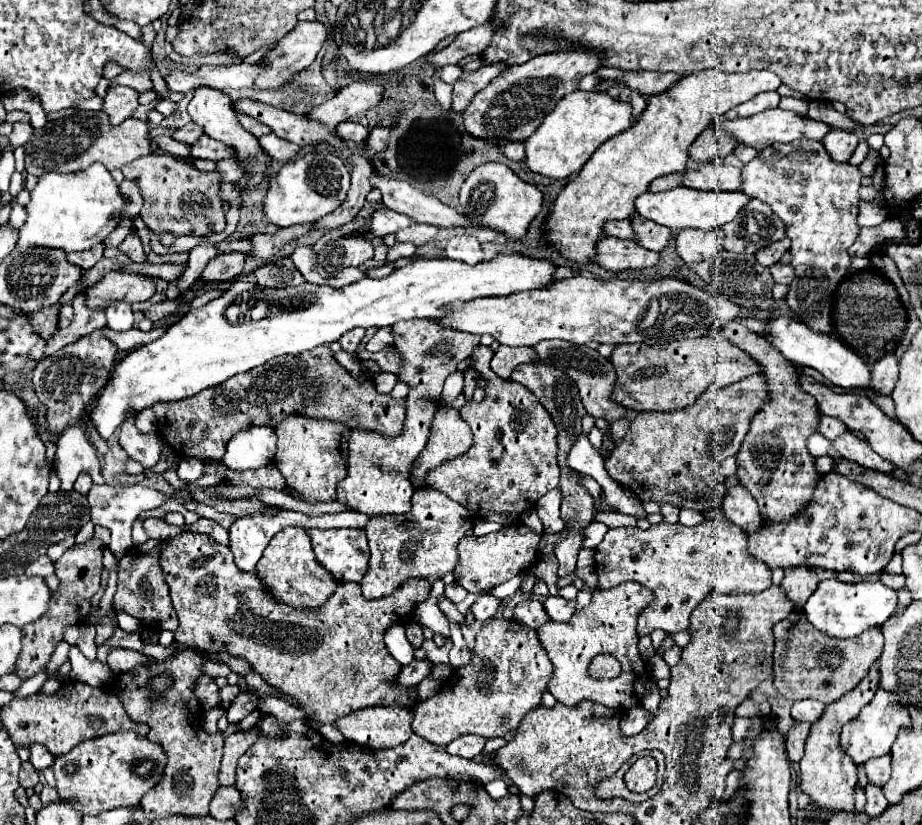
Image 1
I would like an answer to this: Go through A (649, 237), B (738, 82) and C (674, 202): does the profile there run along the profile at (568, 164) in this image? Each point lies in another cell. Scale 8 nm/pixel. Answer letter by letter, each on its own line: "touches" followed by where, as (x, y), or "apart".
A: apart
B: touches (598, 148)
C: apart

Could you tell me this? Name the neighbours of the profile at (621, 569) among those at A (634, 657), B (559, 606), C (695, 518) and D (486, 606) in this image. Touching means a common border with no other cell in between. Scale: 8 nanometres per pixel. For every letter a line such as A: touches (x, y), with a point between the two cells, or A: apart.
A: touches (644, 606)
B: apart
C: touches (691, 526)
D: apart

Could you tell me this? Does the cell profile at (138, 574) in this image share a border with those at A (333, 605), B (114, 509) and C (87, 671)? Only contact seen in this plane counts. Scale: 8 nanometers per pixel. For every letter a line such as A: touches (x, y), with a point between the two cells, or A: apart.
A: touches (169, 588)
B: touches (125, 553)
C: apart

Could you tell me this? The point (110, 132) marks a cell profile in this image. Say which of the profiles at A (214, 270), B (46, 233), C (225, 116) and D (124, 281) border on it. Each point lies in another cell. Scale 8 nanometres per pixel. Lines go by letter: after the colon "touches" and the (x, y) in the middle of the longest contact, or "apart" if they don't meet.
A: apart
B: touches (78, 170)
C: apart
D: apart

